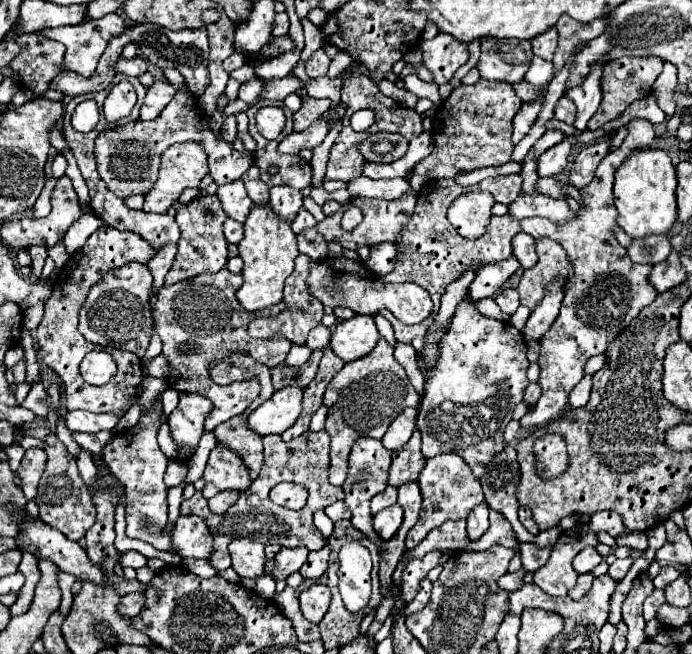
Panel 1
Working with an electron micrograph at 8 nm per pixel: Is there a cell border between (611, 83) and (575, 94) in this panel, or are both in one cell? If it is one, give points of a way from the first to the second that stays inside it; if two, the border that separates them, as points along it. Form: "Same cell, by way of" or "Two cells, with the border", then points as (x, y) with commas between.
Two cells, with the border (587, 130), (588, 122), (599, 110), (599, 105), (603, 98), (601, 79), (607, 61)

